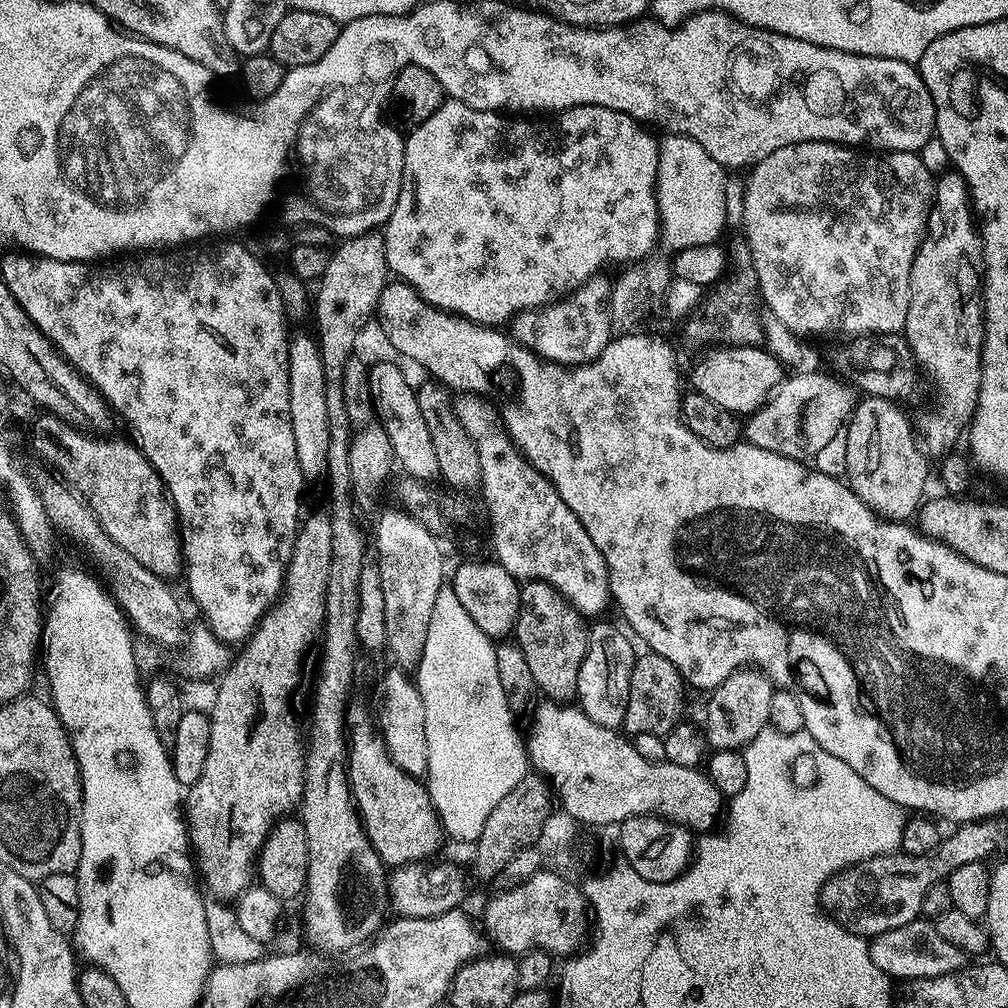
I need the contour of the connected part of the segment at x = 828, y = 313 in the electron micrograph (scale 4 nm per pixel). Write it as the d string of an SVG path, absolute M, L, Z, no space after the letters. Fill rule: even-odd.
M825 140L786 142L782 146L761 153L747 165L749 168L745 170L744 177L739 177L738 183L743 187L744 199L744 222L740 233L746 234L746 248L750 250L750 258L753 259L756 267L763 299L773 304L789 322L801 320L804 323L805 337L806 335L832 336L837 332L840 336L871 338L900 334L904 331L906 310L910 306L910 266L916 257L920 239L928 228L928 215L932 209L934 173L923 165L920 155L914 152L895 153L896 172L883 158L885 159L883 155L873 154L868 150L857 150L855 147L843 144L831 144Z

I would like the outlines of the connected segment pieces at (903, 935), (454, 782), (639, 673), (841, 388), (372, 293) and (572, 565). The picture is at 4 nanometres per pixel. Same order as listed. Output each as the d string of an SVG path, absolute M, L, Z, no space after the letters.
M917 918L906 926L898 926L898 930L886 930L886 934L871 937L868 949L874 966L900 982L914 978L934 978L947 972L956 972L966 964L965 952L958 946L950 946L946 938L941 938L935 923L928 918Z
M437 573L432 593L432 610L428 619L428 649L424 659L424 679L419 683L426 721L426 750L428 751L427 779L432 779L430 792L442 809L442 816L460 836L475 837L494 810L494 806L525 771L524 751L514 738L506 710L502 704L502 690L498 688L497 645L492 644L478 630L474 614L463 600L458 580L452 573Z
M645 647L637 655L632 671L630 706L626 706L624 724L631 730L650 730L650 734L669 736L685 727L688 716L690 685L682 670L664 652Z
M821 371L793 373L789 381L785 381L775 390L775 396L772 397L769 405L762 410L747 417L746 438L757 451L772 452L782 454L791 458L813 457L820 452L823 446L827 445L834 434L842 428L851 415L855 407L856 398L853 398L851 392L842 384L832 378L828 378Z
M376 232L376 234L362 234L348 239L333 254L322 274L322 278L319 277L316 291L318 294L318 322L314 330L317 344L320 347L322 366L324 366L325 392L344 392L344 372L348 358L356 350L356 340L360 334L360 330L369 325L368 320L374 298L377 297L377 291L381 287L383 275L386 274L389 268L390 258L387 244L384 241L383 235Z
M480 448L480 496L488 508L493 555L509 577L546 582L582 616L601 615L611 599L605 556L594 545L589 532L563 493L543 480L520 480L520 460L514 450L492 452Z

